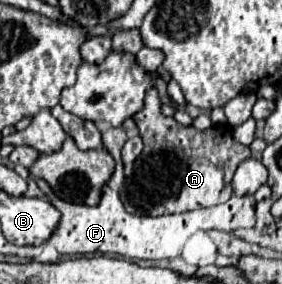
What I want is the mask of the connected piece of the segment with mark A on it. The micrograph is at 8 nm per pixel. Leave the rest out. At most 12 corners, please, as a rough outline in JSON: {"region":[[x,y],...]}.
{"region":[[156,88],[124,208],[160,216],[228,201],[250,148],[228,126],[166,118]]}

